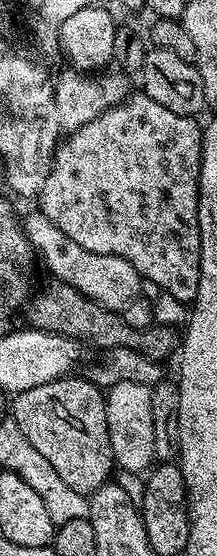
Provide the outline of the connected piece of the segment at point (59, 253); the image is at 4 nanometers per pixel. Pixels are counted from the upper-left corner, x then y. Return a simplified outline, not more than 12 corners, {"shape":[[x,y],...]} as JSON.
{"shape":[[41,210],[31,249],[55,281],[121,312],[144,281],[132,262],[72,242]]}

